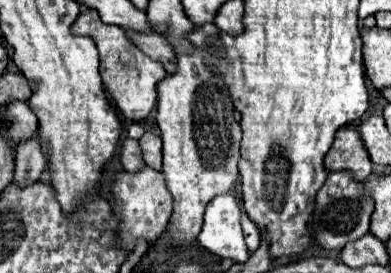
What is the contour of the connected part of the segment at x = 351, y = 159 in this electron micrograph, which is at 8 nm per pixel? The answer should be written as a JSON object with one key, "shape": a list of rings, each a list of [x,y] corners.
{"shape":[[[339,129],[335,133],[335,141],[325,155],[325,169],[327,171],[351,171],[355,181],[365,181],[371,175],[371,161],[369,155],[357,135],[355,129]]]}

